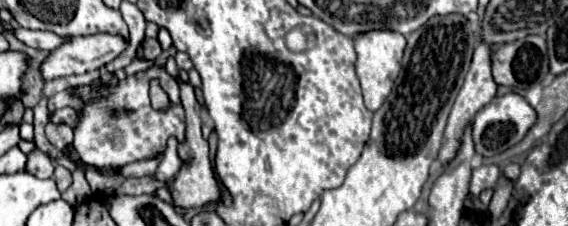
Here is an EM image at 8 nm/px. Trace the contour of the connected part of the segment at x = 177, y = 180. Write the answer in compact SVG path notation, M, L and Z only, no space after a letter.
M178 77L178 85L180 85L182 107L186 111L186 143L178 147L178 153L180 153L180 159L184 161L184 167L174 177L170 193L172 193L174 201L176 201L176 205L182 205L186 209L190 209L190 207L218 205L218 199L222 197L222 193L220 193L220 187L218 187L218 181L214 177L212 163L210 163L210 157L208 157L208 141L200 133L200 105L196 101L194 87L190 83L186 83L186 81L182 81Z

